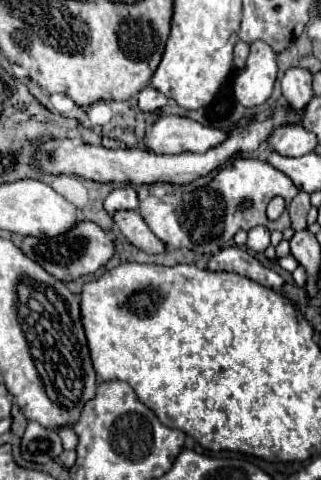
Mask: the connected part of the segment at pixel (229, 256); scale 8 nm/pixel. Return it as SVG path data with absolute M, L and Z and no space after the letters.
M239 246L223 248L215 256L211 256L209 270L235 272L235 274L247 276L247 278L251 278L263 286L269 286L273 290L279 290L283 284L283 278L277 272L273 272L271 268L265 268L245 248L239 248Z

